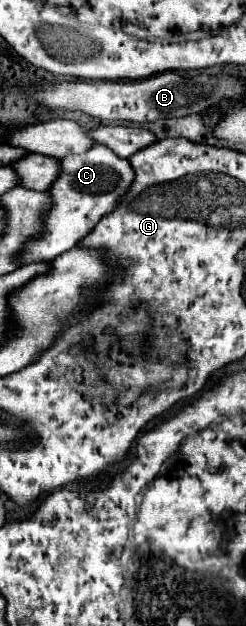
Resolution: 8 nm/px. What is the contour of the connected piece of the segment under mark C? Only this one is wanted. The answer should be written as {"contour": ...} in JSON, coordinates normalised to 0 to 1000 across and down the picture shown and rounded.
{"contour":[[[419,230],[378,233],[378,240],[346,246],[289,246],[248,256],[248,284],[199,300],[215,310],[215,342],[199,342],[199,361],[183,361],[183,374],[167,374],[167,387],[134,387],[102,406],[85,406],[85,422],[118,422],[142,415],[215,415],[232,406],[256,406],[313,393],[402,351],[459,335],[476,335],[492,316],[516,310],[549,288],[549,275],[508,252],[484,252],[459,240]]]}

